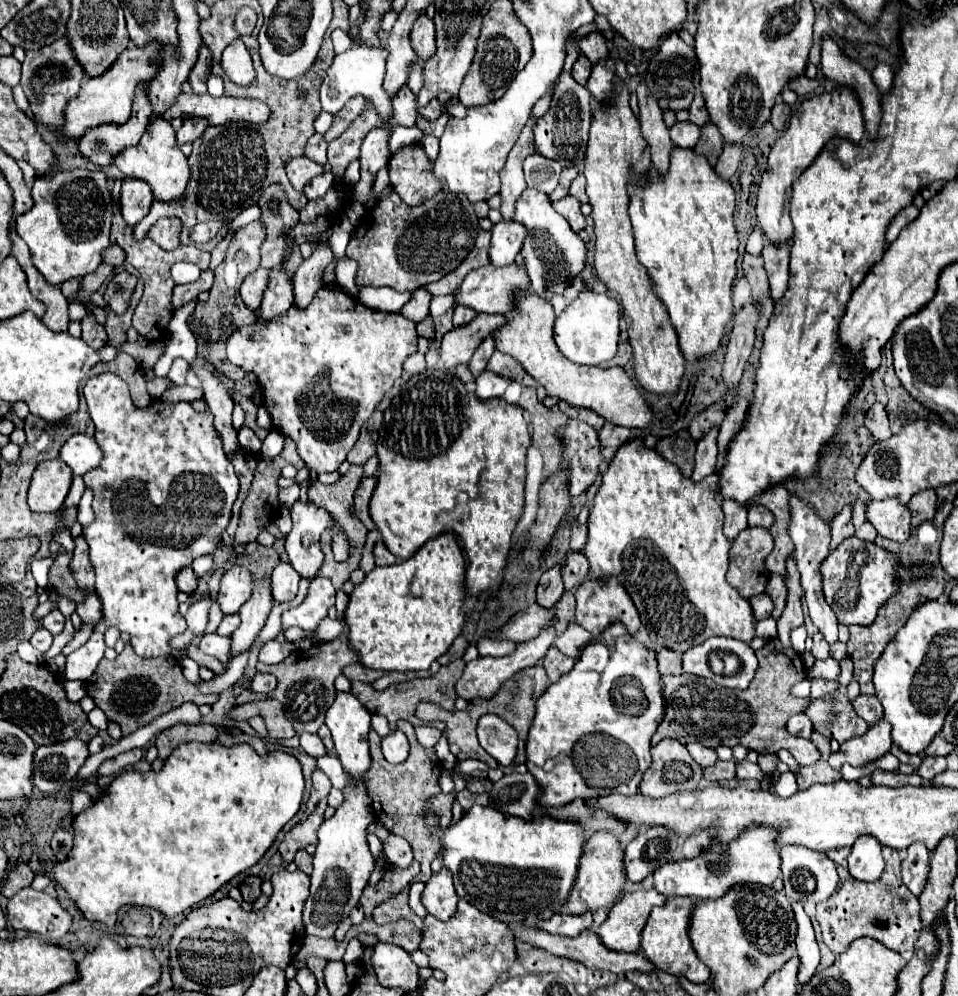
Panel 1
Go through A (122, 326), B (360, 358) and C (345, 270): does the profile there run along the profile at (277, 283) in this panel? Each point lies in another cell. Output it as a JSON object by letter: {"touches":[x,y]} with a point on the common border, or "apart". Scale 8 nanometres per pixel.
{"A":"apart","B":{"touches":[275,318]},"C":"apart"}

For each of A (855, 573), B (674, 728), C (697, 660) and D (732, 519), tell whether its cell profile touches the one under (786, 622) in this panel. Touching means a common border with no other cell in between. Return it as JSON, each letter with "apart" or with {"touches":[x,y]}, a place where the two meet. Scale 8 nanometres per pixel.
{"A":"apart","B":{"touches":[782,644]},"C":"apart","D":"apart"}

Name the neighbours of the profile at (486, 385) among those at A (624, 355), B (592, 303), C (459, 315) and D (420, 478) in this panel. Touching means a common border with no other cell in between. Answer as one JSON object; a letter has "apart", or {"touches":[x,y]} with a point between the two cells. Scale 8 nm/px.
{"A":"apart","B":"apart","C":"apart","D":{"touches":[485,399]}}

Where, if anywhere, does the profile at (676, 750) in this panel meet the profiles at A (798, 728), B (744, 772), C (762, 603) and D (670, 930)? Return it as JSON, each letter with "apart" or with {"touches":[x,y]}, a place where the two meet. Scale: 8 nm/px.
{"A":"apart","B":"apart","C":"apart","D":"apart"}

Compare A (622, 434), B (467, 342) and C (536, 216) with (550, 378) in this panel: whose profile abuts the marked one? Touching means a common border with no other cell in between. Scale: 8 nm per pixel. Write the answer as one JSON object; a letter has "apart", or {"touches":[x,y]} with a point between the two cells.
{"A":{"touches":[620,425]},"B":{"touches":[502,326]},"C":{"touches":[539,295]}}

